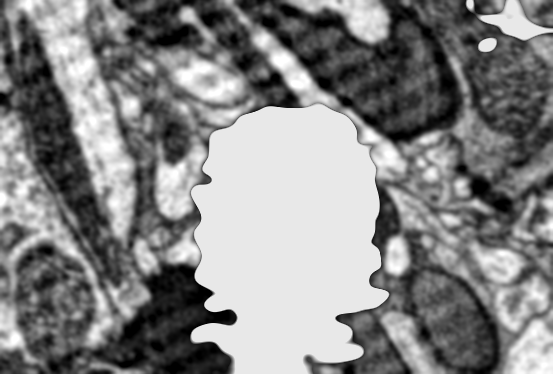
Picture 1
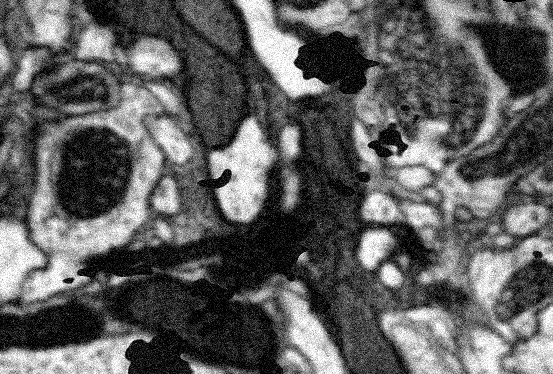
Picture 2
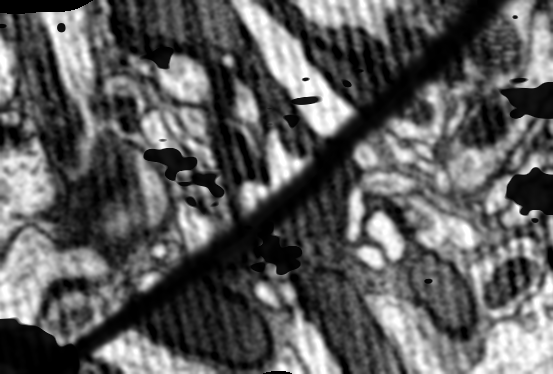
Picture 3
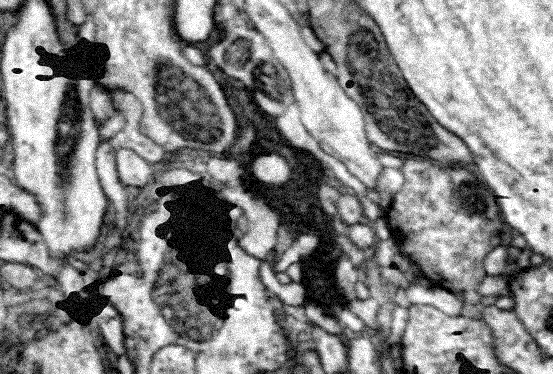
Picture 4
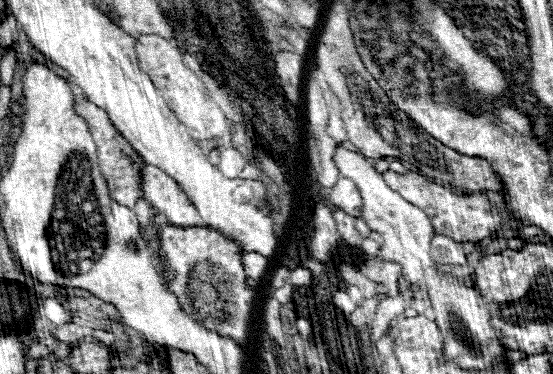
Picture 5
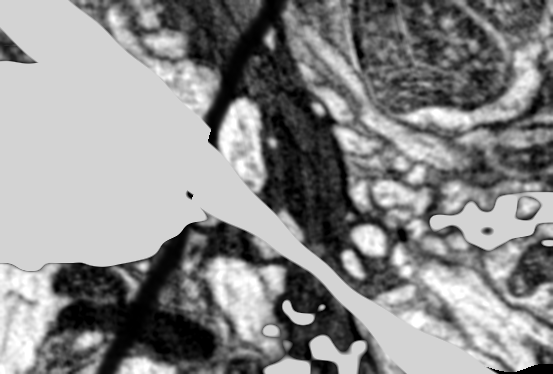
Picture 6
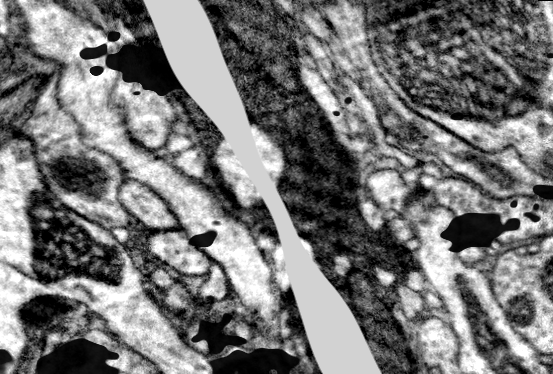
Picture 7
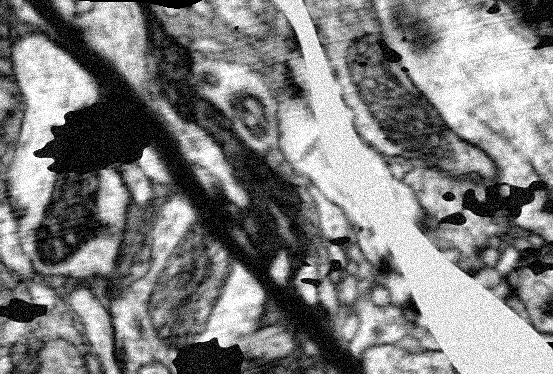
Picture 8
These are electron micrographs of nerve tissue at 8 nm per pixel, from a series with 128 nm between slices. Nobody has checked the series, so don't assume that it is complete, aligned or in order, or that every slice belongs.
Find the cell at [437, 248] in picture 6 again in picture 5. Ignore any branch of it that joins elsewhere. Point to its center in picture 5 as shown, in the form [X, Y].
[443, 251]

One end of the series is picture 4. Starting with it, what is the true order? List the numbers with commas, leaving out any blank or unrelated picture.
4, 8, 5, 7, 6, 2, 3, 1

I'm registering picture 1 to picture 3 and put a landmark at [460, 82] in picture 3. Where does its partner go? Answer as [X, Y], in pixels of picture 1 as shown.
[484, 112]

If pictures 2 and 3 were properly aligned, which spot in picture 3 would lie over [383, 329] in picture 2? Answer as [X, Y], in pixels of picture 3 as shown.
[369, 312]

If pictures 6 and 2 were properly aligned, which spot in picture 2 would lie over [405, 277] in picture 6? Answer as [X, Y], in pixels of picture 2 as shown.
[409, 292]

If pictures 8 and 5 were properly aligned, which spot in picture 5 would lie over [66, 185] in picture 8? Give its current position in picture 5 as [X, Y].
[68, 197]

